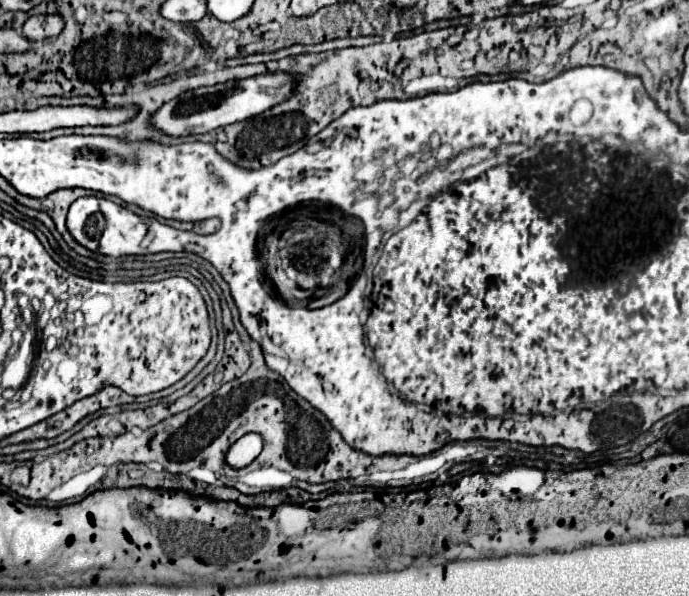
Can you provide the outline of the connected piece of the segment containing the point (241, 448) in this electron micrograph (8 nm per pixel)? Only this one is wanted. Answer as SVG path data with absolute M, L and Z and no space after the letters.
M247 433L239 441L235 441L231 445L231 449L227 449L225 463L231 469L243 469L243 467L251 465L259 457L261 449L263 449L261 435L259 433Z

